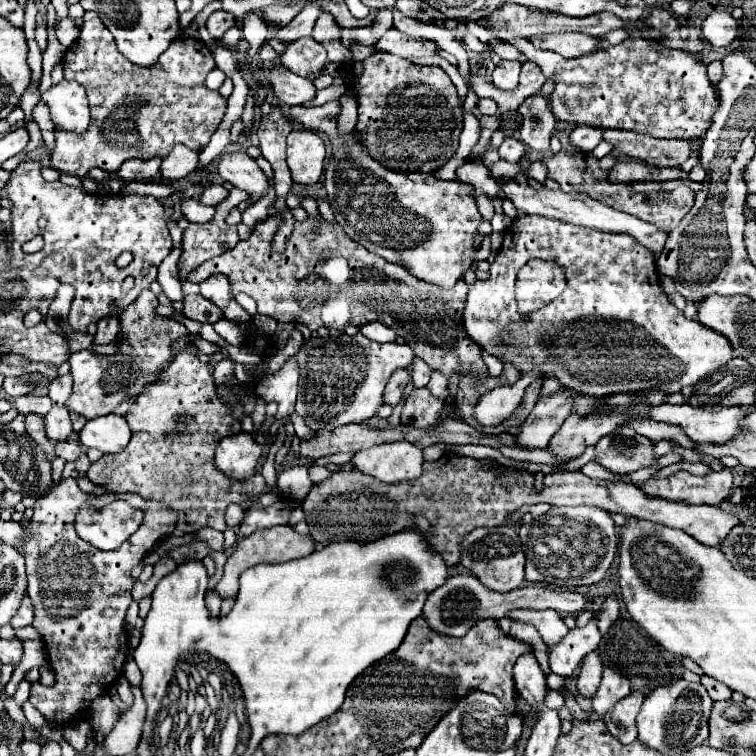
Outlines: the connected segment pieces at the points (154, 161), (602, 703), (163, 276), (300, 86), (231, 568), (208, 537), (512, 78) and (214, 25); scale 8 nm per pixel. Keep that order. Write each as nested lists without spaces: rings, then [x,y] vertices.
[[[148,158],[148,160],[128,160],[120,166],[118,176],[124,180],[148,180],[160,176],[162,158]]]
[[[604,670],[602,684],[592,700],[592,708],[598,714],[598,718],[604,718],[616,706],[616,702],[628,694],[630,694],[628,678],[624,678],[616,670]]]
[[[172,248],[172,252],[162,260],[162,264],[158,268],[158,282],[160,282],[164,294],[170,300],[184,300],[184,294],[182,294],[182,288],[180,288],[180,282],[178,282],[178,276],[174,276],[180,254],[182,254],[182,248]]]
[[[282,64],[270,68],[270,88],[274,96],[286,106],[304,104],[316,96],[316,90],[310,80],[296,76]]]
[[[276,526],[276,528],[268,528],[268,530],[258,530],[252,536],[246,536],[242,540],[236,542],[234,552],[228,556],[228,562],[224,566],[224,574],[220,578],[220,582],[216,584],[216,594],[226,600],[236,596],[238,592],[238,576],[256,566],[256,564],[282,564],[282,562],[290,562],[294,558],[302,558],[314,552],[314,540],[310,536],[302,536],[298,534],[292,526]]]
[[[202,528],[202,530],[196,532],[196,538],[208,542],[208,544],[212,546],[212,550],[216,550],[216,552],[222,552],[222,550],[224,550],[224,536],[222,536],[222,532],[218,532],[218,530]]]
[[[502,60],[500,66],[494,68],[492,80],[494,80],[494,86],[500,90],[516,90],[518,88],[518,76],[520,76],[520,62]]]
[[[218,10],[218,12],[214,12],[214,14],[208,18],[206,26],[208,26],[210,36],[218,40],[218,38],[222,38],[222,34],[224,34],[228,28],[234,26],[234,16],[228,14],[228,12],[224,12],[224,10]]]

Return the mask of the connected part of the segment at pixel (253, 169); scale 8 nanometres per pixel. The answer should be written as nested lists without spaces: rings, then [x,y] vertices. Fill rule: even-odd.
[[[246,152],[222,154],[218,172],[226,182],[230,182],[238,190],[248,192],[252,198],[266,196],[266,192],[270,188],[268,176],[258,168],[254,158],[250,158]]]

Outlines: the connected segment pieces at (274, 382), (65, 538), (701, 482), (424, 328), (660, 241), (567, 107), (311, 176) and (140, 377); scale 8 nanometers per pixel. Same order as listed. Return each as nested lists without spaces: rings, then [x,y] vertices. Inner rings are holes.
[[[292,358],[284,364],[280,374],[264,376],[264,380],[256,386],[256,392],[264,396],[266,400],[276,400],[278,402],[278,412],[274,420],[290,420],[290,414],[294,412],[296,406],[296,392],[298,392],[298,368]]]
[[[66,478],[62,484],[58,484],[58,486],[52,486],[50,488],[50,492],[44,496],[44,498],[38,498],[36,500],[36,506],[34,506],[34,514],[32,514],[32,518],[30,518],[30,524],[28,524],[28,532],[32,534],[32,538],[20,548],[20,554],[24,556],[24,560],[26,560],[26,576],[28,576],[28,596],[30,596],[30,600],[32,600],[32,604],[34,604],[34,622],[32,622],[32,626],[42,634],[42,638],[44,638],[44,642],[46,642],[46,654],[48,654],[48,660],[50,660],[50,666],[52,666],[52,670],[54,670],[54,674],[56,674],[56,684],[52,686],[52,688],[42,688],[40,684],[34,684],[32,686],[32,692],[30,692],[30,702],[42,712],[42,716],[48,720],[48,722],[52,722],[52,724],[62,724],[62,722],[70,722],[70,720],[74,720],[74,718],[78,718],[80,714],[84,714],[86,710],[88,710],[88,706],[90,706],[90,702],[96,698],[96,696],[100,696],[100,694],[106,694],[108,690],[110,690],[110,686],[116,682],[116,678],[120,678],[122,676],[122,670],[124,670],[124,664],[126,664],[126,658],[128,658],[128,632],[126,632],[126,628],[124,628],[124,616],[126,616],[126,612],[128,612],[128,606],[132,604],[132,594],[130,594],[130,590],[132,590],[132,586],[134,586],[134,578],[132,578],[132,568],[138,564],[138,562],[142,562],[142,558],[154,548],[154,544],[162,538],[162,536],[168,536],[168,534],[172,534],[174,532],[174,526],[176,526],[176,512],[168,512],[168,508],[164,508],[164,504],[148,504],[146,500],[142,500],[140,496],[132,496],[132,494],[118,494],[118,498],[122,498],[122,500],[128,500],[130,502],[130,506],[144,506],[144,520],[142,520],[142,524],[140,524],[140,528],[130,536],[130,540],[126,540],[118,550],[110,550],[110,552],[104,552],[104,550],[98,550],[98,548],[94,548],[92,544],[88,544],[86,540],[82,540],[78,534],[76,534],[76,530],[74,530],[74,518],[76,518],[76,514],[78,514],[78,506],[82,506],[82,504],[94,504],[94,500],[108,500],[110,496],[92,496],[92,494],[86,494],[86,492],[82,492],[80,490],[80,486],[76,484],[76,478]],[[50,604],[60,604],[60,608],[54,608],[52,610],[52,614],[50,614]],[[62,604],[66,606],[66,604],[74,604],[74,608],[68,608],[68,610],[64,610],[62,608]]]
[[[724,468],[708,476],[692,476],[690,472],[680,470],[664,480],[646,480],[638,486],[648,496],[660,496],[690,504],[720,504],[732,492],[734,472]]]
[[[266,218],[252,230],[248,240],[242,240],[236,248],[200,264],[188,274],[188,280],[202,282],[212,274],[226,274],[232,284],[232,296],[238,292],[252,296],[258,304],[258,314],[272,316],[278,322],[296,320],[312,332],[320,326],[342,330],[348,324],[362,326],[376,320],[406,338],[414,354],[432,370],[440,370],[448,378],[454,370],[486,376],[480,348],[468,334],[462,338],[464,280],[460,280],[460,288],[448,292],[412,278],[412,274],[400,266],[396,266],[396,276],[388,274],[388,262],[384,258],[360,248],[360,244],[346,236],[340,224],[326,224],[322,218],[308,218],[304,224],[296,222],[284,256],[272,256],[272,228],[276,228],[276,224],[272,224],[272,218]],[[318,222],[322,226],[316,230]]]
[[[506,178],[506,186],[504,186],[504,196],[510,198],[514,202],[514,206],[526,214],[536,214],[536,216],[546,216],[546,218],[554,218],[554,220],[560,220],[560,222],[566,222],[566,224],[574,224],[574,226],[584,226],[584,228],[592,228],[592,230],[602,230],[602,232],[620,232],[620,234],[628,234],[632,236],[638,244],[646,246],[652,254],[660,254],[664,244],[666,244],[666,238],[668,234],[662,232],[660,228],[656,228],[654,224],[646,222],[646,220],[640,220],[632,214],[626,214],[626,212],[618,212],[586,194],[578,194],[578,192],[572,192],[572,194],[566,194],[562,190],[532,190],[532,188],[522,188],[518,186],[514,180],[508,180]]]
[[[634,38],[618,46],[600,48],[580,58],[562,58],[552,50],[538,50],[530,40],[516,40],[516,48],[534,64],[540,66],[542,74],[554,82],[554,92],[550,96],[552,112],[558,120],[600,128],[620,128],[648,134],[654,138],[698,138],[704,136],[712,124],[712,116],[720,106],[718,88],[710,82],[706,66],[698,54],[684,50],[670,50],[660,44],[660,40]]]
[[[294,130],[288,136],[288,166],[296,184],[316,184],[324,172],[324,140],[308,130]]]
[[[136,304],[124,308],[120,312],[120,334],[114,342],[118,348],[116,354],[102,356],[94,354],[92,350],[80,350],[70,356],[68,364],[74,378],[74,390],[66,402],[66,408],[92,420],[110,414],[126,400],[136,400],[136,396],[140,396],[152,382],[160,378],[162,364],[174,360],[174,342],[178,342],[182,336],[188,336],[186,326],[174,318],[158,316],[156,308],[136,308]],[[146,364],[156,364],[156,370],[144,372]]]

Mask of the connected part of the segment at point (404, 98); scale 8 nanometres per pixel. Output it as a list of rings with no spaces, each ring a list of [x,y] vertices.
[[[374,52],[362,62],[360,74],[350,76],[346,70],[344,76],[350,78],[350,88],[358,100],[358,140],[384,168],[394,172],[434,172],[456,154],[464,110],[456,86],[440,66],[418,66],[388,52]]]

